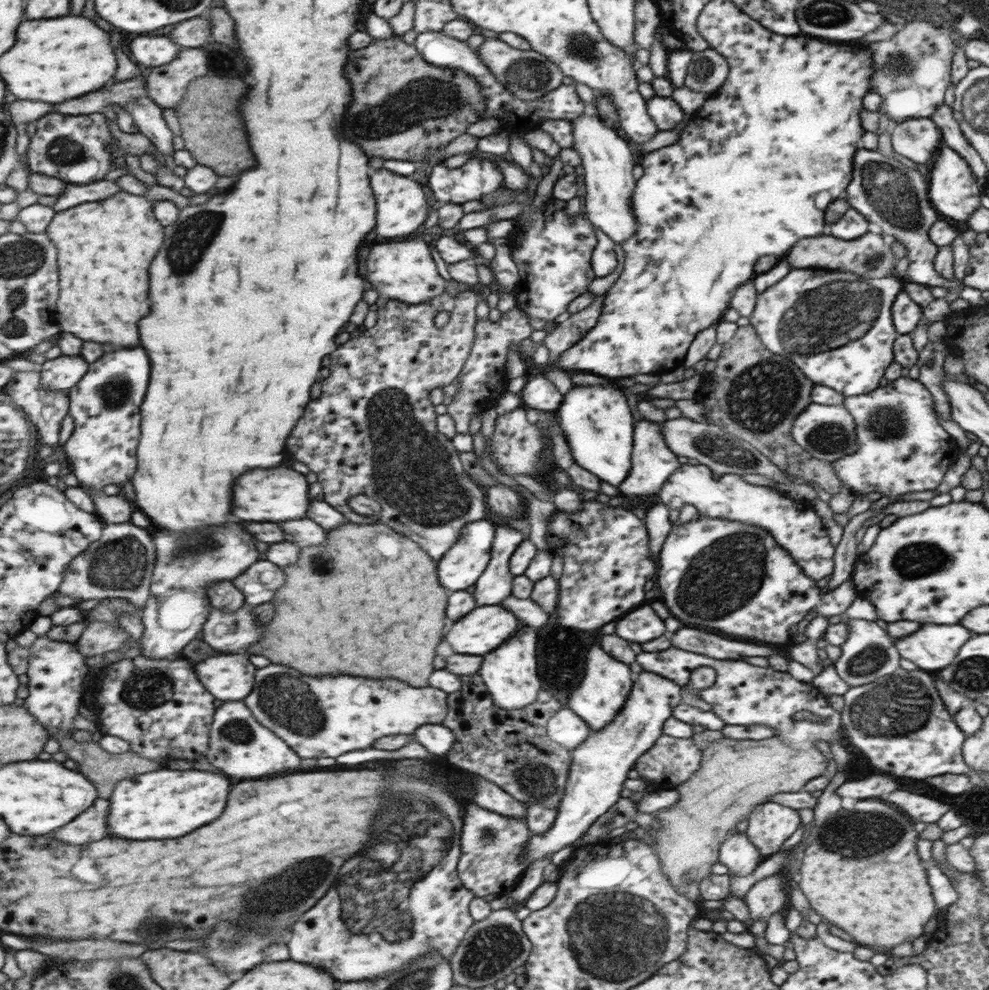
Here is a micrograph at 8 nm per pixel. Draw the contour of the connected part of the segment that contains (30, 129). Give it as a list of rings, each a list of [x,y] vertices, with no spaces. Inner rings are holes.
[[[17,100],[11,104],[9,114],[13,124],[17,126],[19,138],[17,138],[17,154],[19,154],[19,164],[23,155],[27,154],[27,148],[30,144],[30,138],[37,132],[37,122],[45,114],[55,110],[53,104],[49,102],[33,102],[33,100]],[[29,122],[31,122],[29,124]],[[33,122],[33,123],[32,123]]]

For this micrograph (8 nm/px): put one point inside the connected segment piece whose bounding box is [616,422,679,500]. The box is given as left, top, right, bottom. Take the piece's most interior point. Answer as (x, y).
(654, 462)

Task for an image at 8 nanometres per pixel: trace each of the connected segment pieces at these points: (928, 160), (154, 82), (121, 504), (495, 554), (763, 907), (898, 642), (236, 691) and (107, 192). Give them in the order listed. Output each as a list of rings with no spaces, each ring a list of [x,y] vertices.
[[[930,118],[907,119],[904,122],[897,123],[890,135],[892,152],[897,152],[916,164],[927,166],[932,165],[932,159],[935,157],[938,148],[942,145],[939,129],[935,127]]]
[[[197,48],[183,50],[181,56],[171,62],[171,66],[153,68],[153,72],[147,74],[148,96],[161,109],[177,112],[186,98],[191,82],[208,75],[205,52]]]
[[[91,491],[90,495],[97,506],[97,516],[102,519],[103,524],[122,524],[131,521],[133,504],[120,494],[121,496],[111,496],[103,491]]]
[[[495,524],[489,560],[473,584],[472,596],[477,607],[499,605],[511,595],[513,577],[508,562],[511,553],[525,540],[523,537],[517,530]]]
[[[773,873],[757,882],[745,893],[743,902],[749,911],[749,921],[767,920],[788,901],[783,873]]]
[[[955,624],[955,626],[921,626],[917,632],[897,637],[892,639],[892,642],[900,658],[909,660],[921,670],[939,670],[953,660],[959,646],[967,638],[969,638],[969,632],[965,628],[959,628],[959,624]]]
[[[211,656],[194,667],[199,670],[199,680],[222,702],[243,701],[256,685],[257,668],[247,656]]]
[[[111,180],[93,182],[87,185],[77,185],[74,182],[69,182],[65,192],[57,196],[57,204],[51,207],[58,213],[69,210],[73,206],[79,206],[83,202],[95,202],[111,198],[111,196],[121,192],[121,186],[115,181],[111,182]]]

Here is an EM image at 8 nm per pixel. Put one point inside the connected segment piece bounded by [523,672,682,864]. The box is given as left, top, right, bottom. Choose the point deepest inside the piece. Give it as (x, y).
(599, 768)

